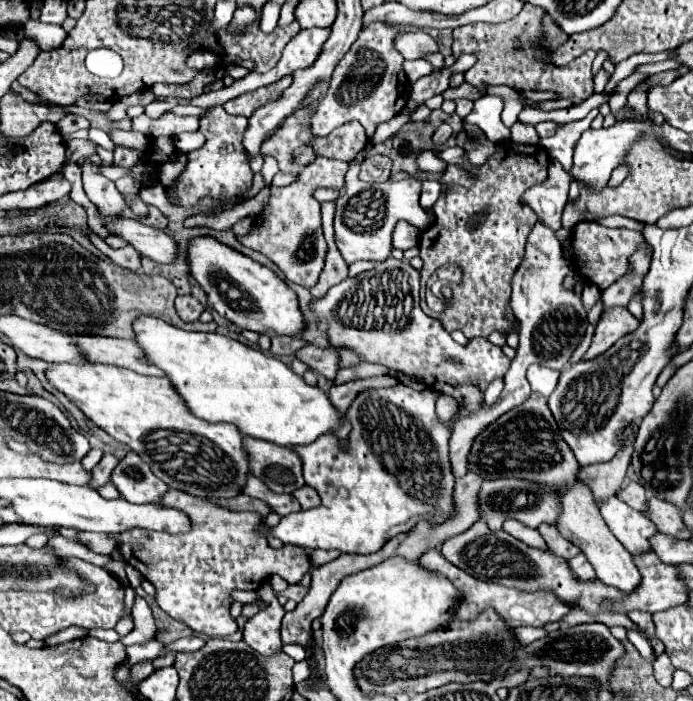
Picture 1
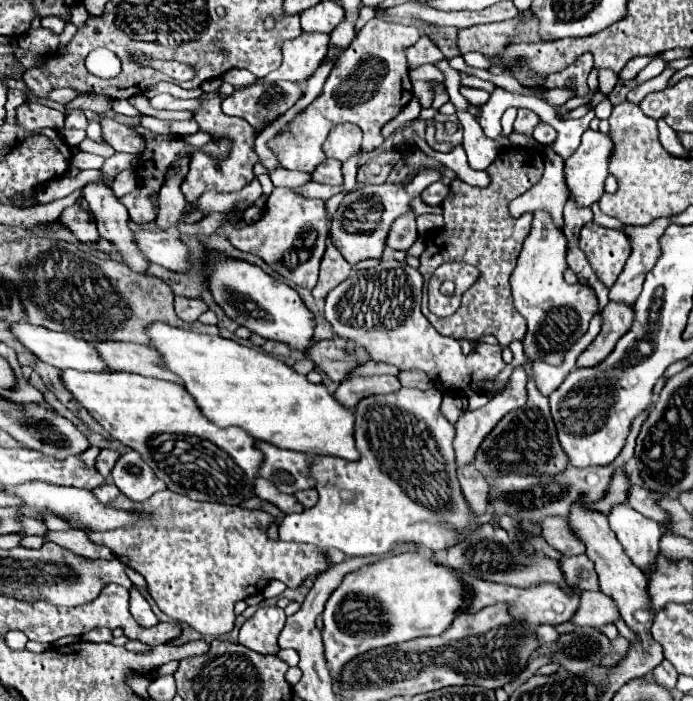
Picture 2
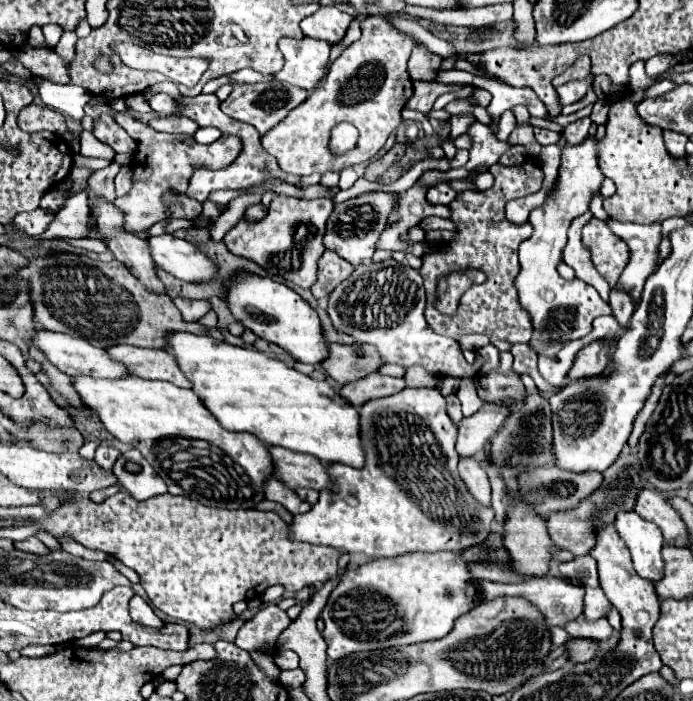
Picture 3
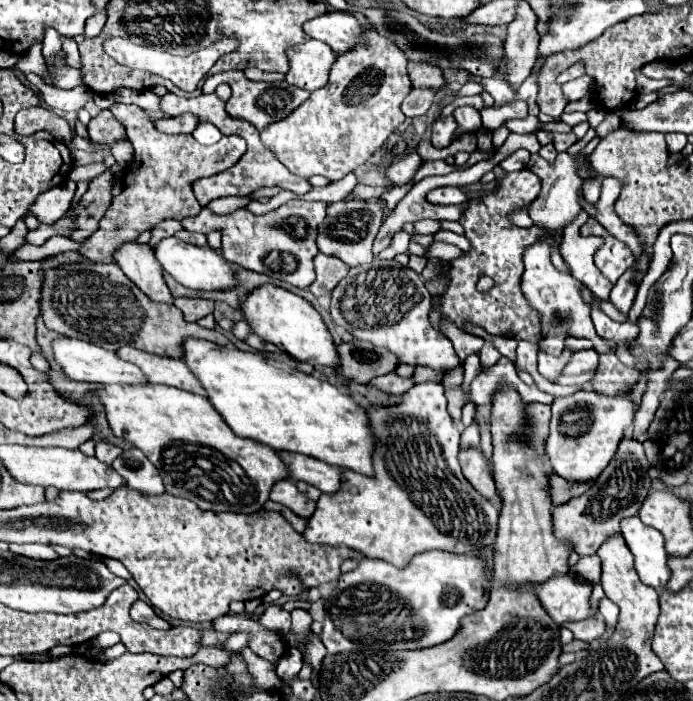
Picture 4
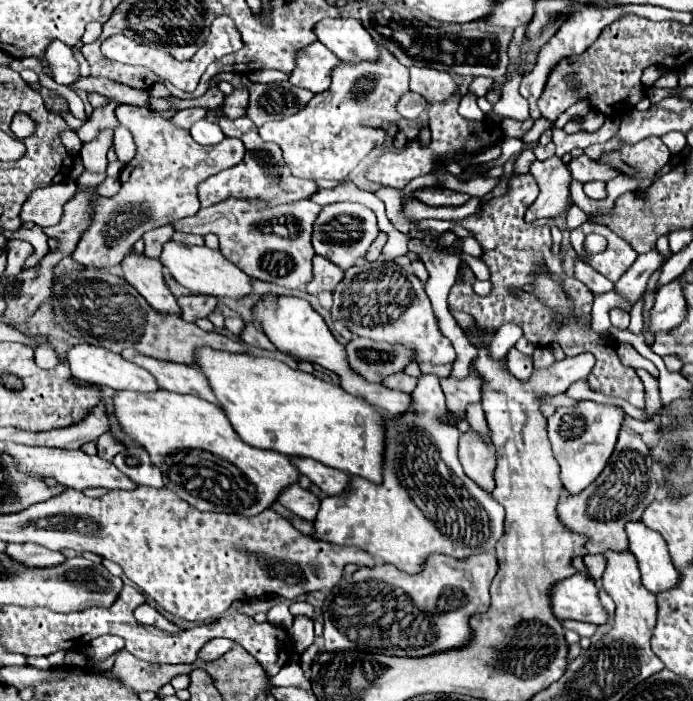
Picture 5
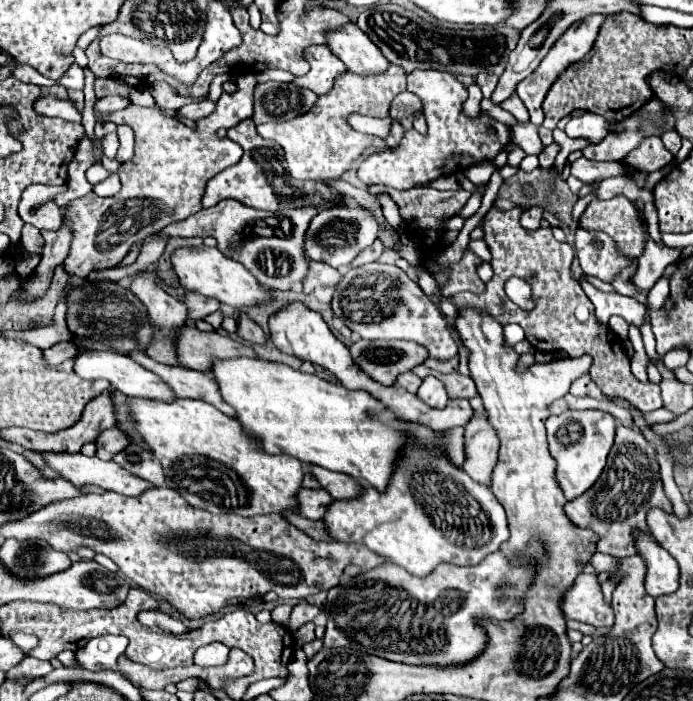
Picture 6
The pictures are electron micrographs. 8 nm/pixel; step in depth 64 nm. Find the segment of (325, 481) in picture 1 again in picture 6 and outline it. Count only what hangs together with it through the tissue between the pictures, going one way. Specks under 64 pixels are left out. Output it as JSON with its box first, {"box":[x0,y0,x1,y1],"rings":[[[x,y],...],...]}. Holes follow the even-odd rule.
{"box":[322,376,510,576],"rings":[[[426,376],[416,392],[416,396],[420,396],[420,400],[432,408],[444,408],[448,404],[448,396],[446,390],[442,386],[442,382],[434,376]],[[406,424],[408,438],[400,450],[400,458],[390,476],[388,490],[378,492],[376,488],[366,486],[364,492],[360,492],[360,500],[334,500],[322,518],[326,532],[332,536],[332,540],[338,542],[364,544],[372,552],[384,556],[388,562],[394,562],[416,576],[426,576],[438,562],[460,566],[478,564],[486,554],[496,552],[510,536],[504,508],[492,496],[490,488],[474,482],[466,472],[450,462],[448,452],[442,448],[442,434],[424,424]]]}

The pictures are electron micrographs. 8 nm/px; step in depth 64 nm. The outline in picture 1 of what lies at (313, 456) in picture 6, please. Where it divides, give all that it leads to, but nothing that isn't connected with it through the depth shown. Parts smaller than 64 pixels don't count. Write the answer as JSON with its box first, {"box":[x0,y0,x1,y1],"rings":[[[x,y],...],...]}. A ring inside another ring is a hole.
{"box":[132,314,350,446],"rings":[[[144,314],[132,322],[132,328],[144,356],[168,376],[172,388],[198,418],[230,422],[242,434],[278,446],[310,444],[330,430],[344,440],[350,432],[350,424],[342,424],[342,416],[334,410],[326,392],[308,386],[276,356],[218,332],[188,332]]]}

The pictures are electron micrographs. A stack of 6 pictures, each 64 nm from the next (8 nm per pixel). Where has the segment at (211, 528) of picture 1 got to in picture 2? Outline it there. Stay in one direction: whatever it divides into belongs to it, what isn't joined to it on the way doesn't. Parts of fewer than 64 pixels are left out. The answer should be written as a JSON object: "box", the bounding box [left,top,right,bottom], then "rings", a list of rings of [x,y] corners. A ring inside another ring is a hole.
{"box":[86,490,330,634],"rings":[[[172,490],[158,492],[146,502],[132,502],[120,494],[110,504],[150,514],[154,522],[140,522],[110,532],[86,530],[90,540],[106,544],[122,564],[140,572],[148,582],[150,596],[166,616],[190,624],[200,634],[230,634],[236,620],[234,604],[250,594],[262,592],[270,580],[276,578],[288,588],[298,588],[306,578],[330,566],[324,550],[312,544],[268,540],[266,528],[276,518],[262,510],[196,502]]]}

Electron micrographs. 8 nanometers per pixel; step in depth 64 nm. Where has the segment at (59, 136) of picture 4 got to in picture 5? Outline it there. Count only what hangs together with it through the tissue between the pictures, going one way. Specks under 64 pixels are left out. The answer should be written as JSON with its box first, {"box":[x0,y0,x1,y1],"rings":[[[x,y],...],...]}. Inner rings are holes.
{"box":[12,112,82,156],"rings":[[[18,112],[12,120],[12,132],[16,138],[28,138],[32,136],[32,132],[36,132],[36,122],[32,120],[32,116]],[[62,130],[62,132],[60,132],[60,140],[62,140],[62,144],[68,148],[68,152],[70,152],[72,156],[76,156],[76,154],[80,152],[82,142],[80,142],[80,138],[78,138],[78,134],[76,134],[76,132]]]}

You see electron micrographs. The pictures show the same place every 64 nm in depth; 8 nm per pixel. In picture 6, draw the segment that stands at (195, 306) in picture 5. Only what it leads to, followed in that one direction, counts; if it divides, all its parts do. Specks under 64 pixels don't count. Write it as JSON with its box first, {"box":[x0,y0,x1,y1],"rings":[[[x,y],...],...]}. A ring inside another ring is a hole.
{"box":[184,292,220,322],"rings":[[[188,292],[186,298],[184,298],[184,306],[188,308],[188,320],[196,322],[196,320],[206,318],[208,314],[216,312],[220,302],[216,302],[212,298],[206,298],[206,296],[198,294],[198,292]]]}

